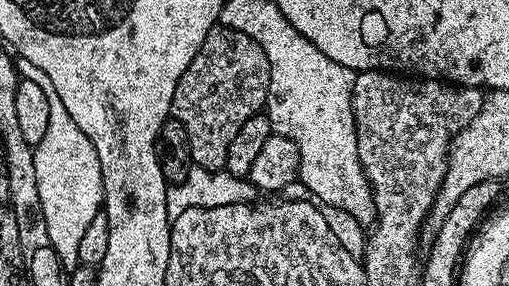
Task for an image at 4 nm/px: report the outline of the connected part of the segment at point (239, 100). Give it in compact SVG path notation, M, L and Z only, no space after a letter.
M213 26L204 36L204 44L200 44L192 64L184 68L170 105L172 118L182 122L187 130L193 165L208 170L225 167L232 136L240 132L244 120L265 107L269 87L270 65L264 48L252 36L244 36L244 32Z

